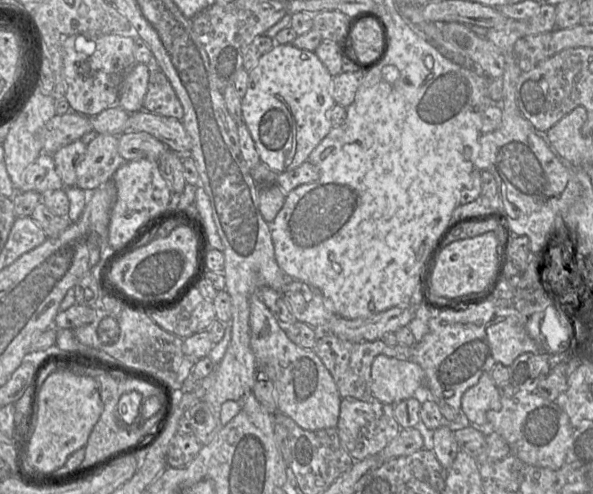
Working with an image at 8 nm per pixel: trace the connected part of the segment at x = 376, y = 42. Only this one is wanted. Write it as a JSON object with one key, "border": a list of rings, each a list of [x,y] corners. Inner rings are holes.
{"border":[[[371,18],[360,21],[353,29],[352,42],[359,60],[363,63],[372,61],[382,47],[380,26]]]}

